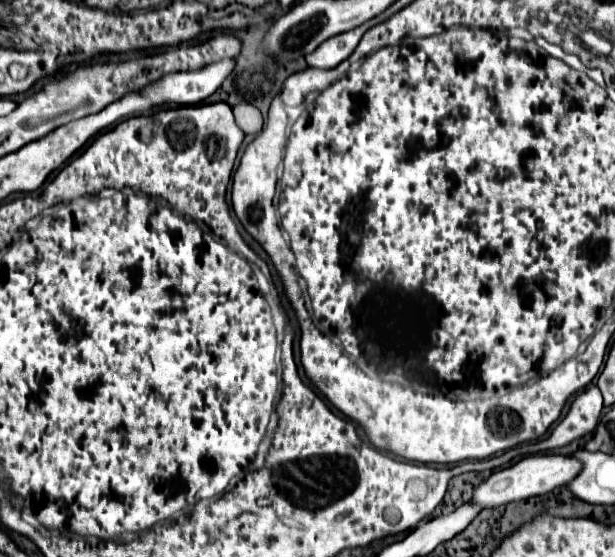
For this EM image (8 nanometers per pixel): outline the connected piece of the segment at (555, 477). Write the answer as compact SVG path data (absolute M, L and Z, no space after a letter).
M536 454L536 456L526 456L520 462L512 464L510 468L498 470L494 472L488 480L484 480L476 490L472 500L476 504L480 504L480 508L496 508L502 504L510 504L510 502L520 502L532 496L540 496L540 494L548 494L550 490L564 486L566 480L572 480L572 476L576 476L576 472L580 472L580 466L576 464L576 460L572 460L570 456L548 456L548 454Z

